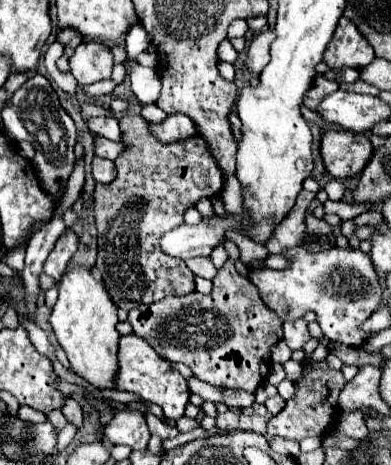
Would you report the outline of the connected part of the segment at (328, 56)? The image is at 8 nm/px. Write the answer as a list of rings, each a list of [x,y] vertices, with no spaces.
[[[340,17],[336,31],[332,35],[332,43],[328,43],[328,51],[324,51],[324,63],[330,69],[362,69],[374,59],[374,51],[368,41],[360,35],[356,25]]]

